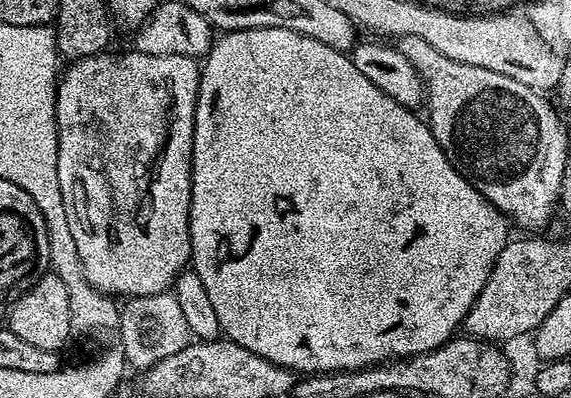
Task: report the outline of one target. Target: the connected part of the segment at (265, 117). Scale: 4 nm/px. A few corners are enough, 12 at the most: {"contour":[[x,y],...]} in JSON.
{"contour":[[205,55],[190,262],[302,376],[455,337],[510,229],[346,174],[346,56]]}

